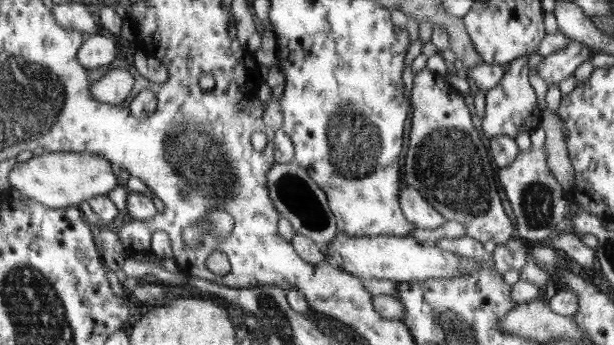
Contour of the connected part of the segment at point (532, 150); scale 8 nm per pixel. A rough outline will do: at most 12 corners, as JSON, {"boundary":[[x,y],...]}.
{"boundary":[[547,132],[500,169],[517,234],[537,243],[565,224],[569,197],[548,166]]}

